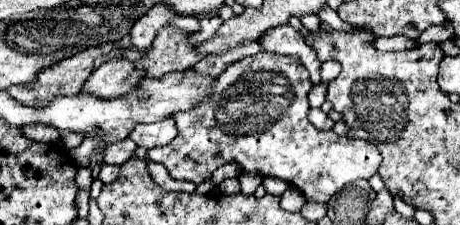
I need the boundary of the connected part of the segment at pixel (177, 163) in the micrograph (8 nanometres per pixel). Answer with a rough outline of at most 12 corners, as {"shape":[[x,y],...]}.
{"shape":[[258,52],[172,116],[148,158],[196,184],[222,164],[308,202],[378,172],[378,146],[308,120],[308,70]]}

